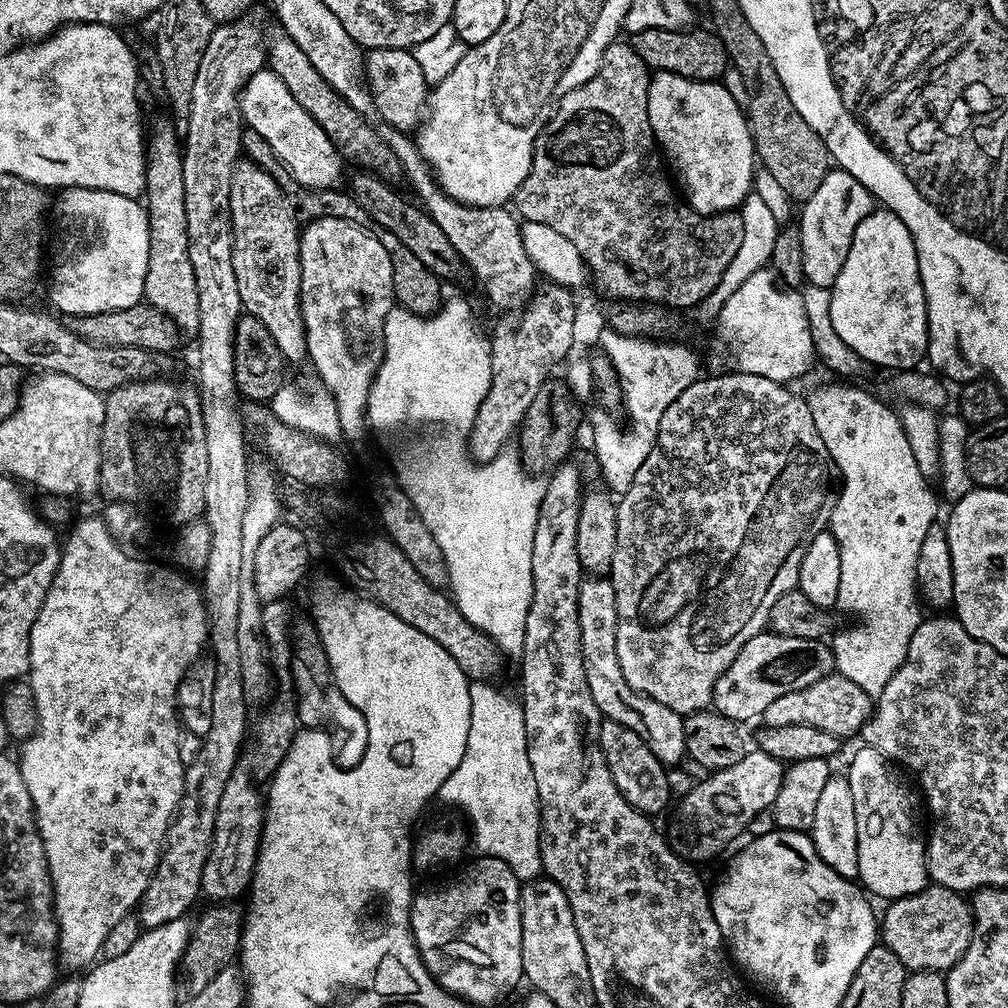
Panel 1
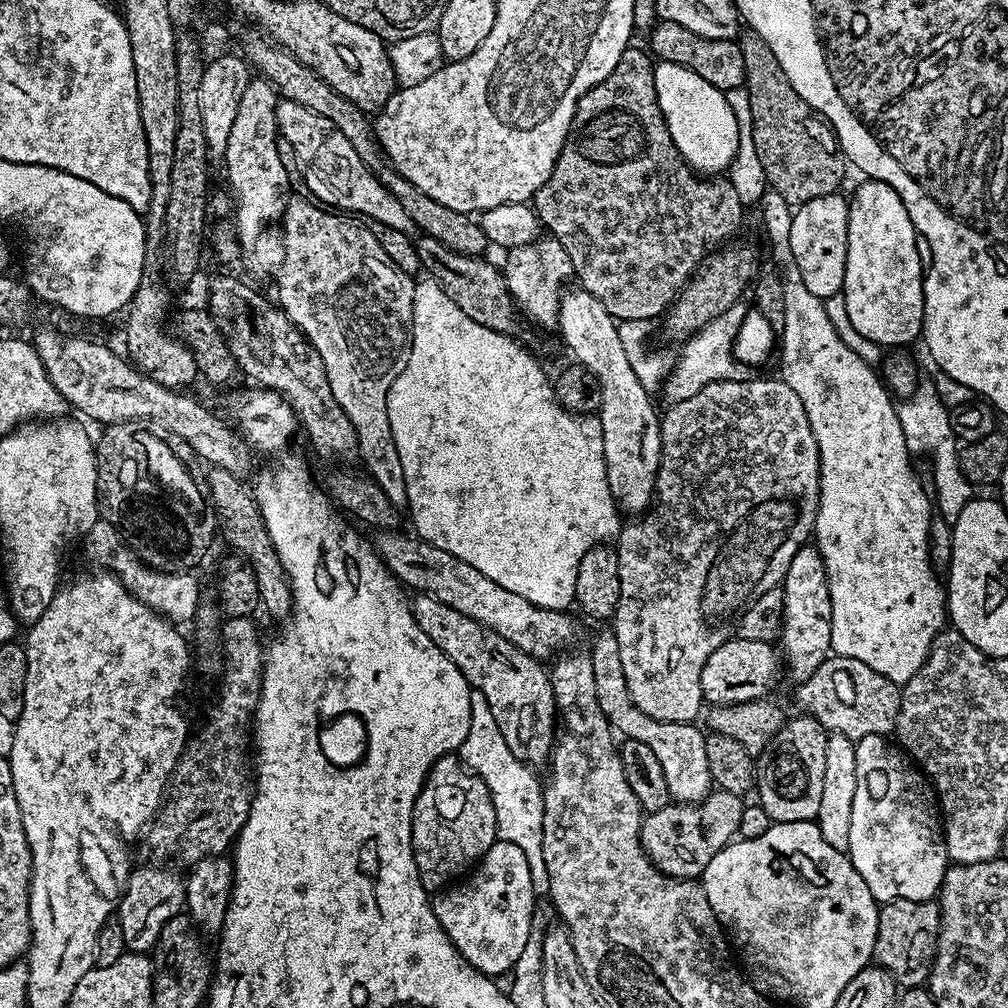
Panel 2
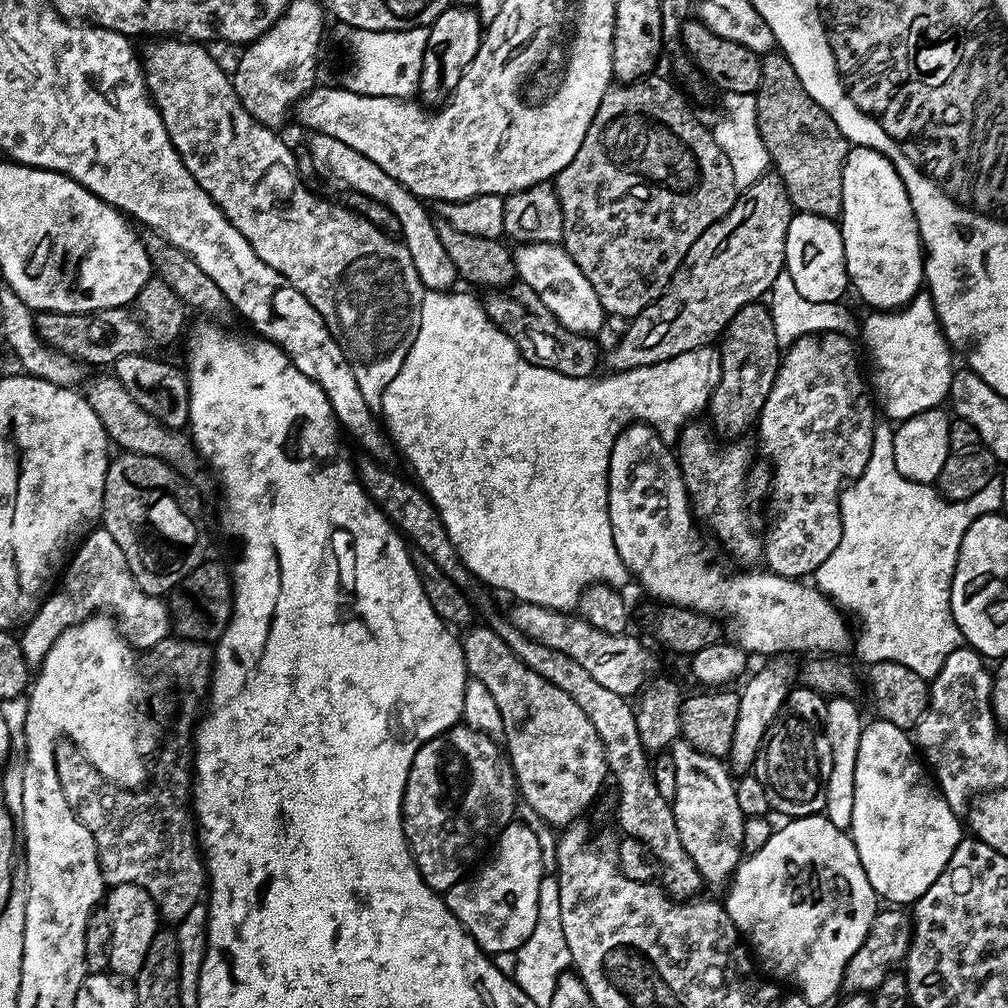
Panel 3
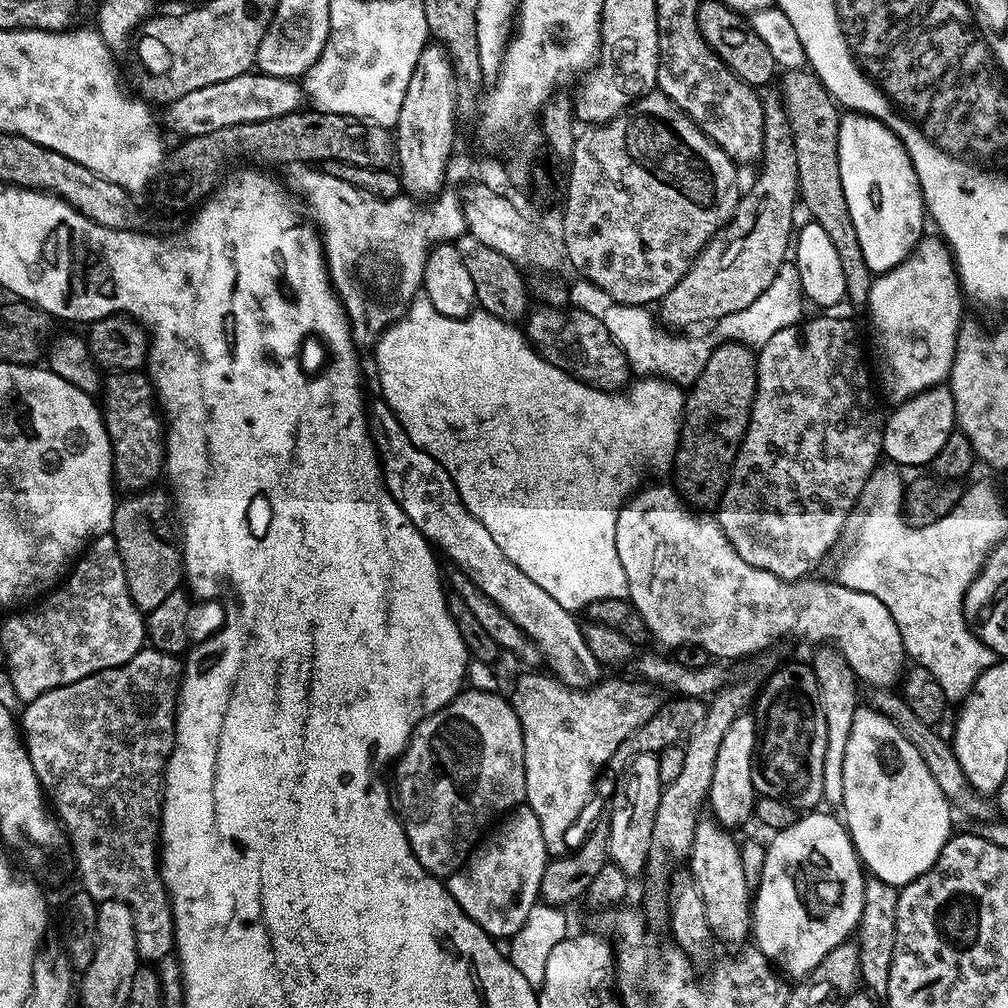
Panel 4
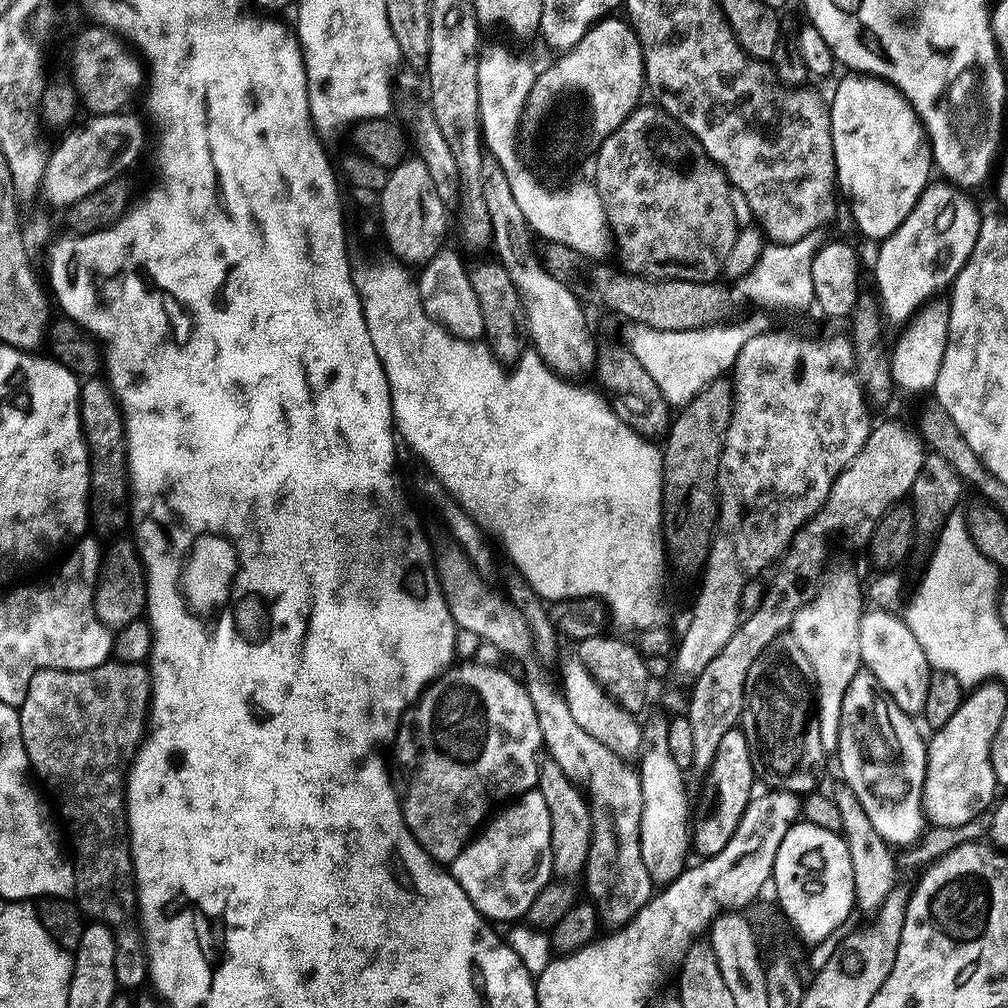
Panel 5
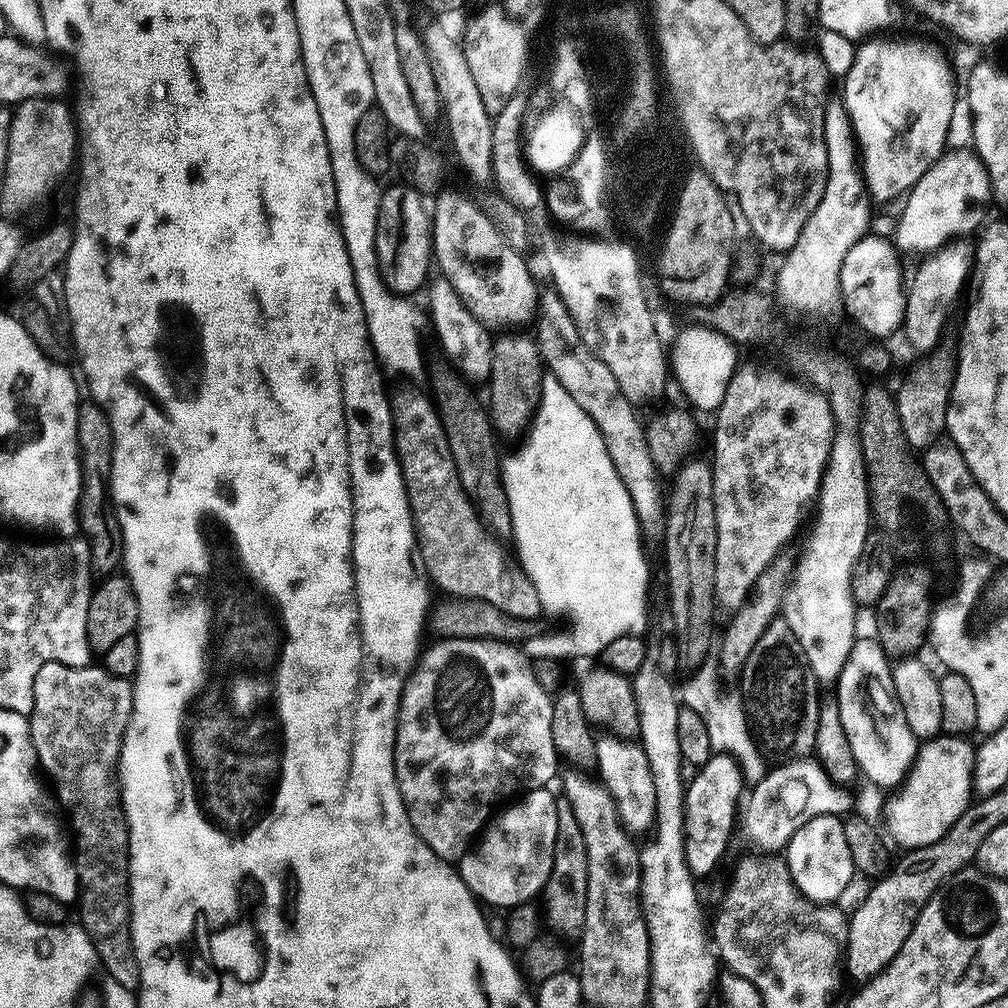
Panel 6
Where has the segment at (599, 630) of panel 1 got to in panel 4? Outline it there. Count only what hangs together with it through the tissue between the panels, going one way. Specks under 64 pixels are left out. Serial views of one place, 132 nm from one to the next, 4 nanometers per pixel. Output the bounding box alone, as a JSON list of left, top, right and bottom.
[690,819,753,945]

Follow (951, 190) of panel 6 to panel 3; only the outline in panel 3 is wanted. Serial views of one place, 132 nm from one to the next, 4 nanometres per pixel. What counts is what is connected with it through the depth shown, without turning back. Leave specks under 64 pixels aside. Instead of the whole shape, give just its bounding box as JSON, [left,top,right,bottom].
[858,290,954,422]

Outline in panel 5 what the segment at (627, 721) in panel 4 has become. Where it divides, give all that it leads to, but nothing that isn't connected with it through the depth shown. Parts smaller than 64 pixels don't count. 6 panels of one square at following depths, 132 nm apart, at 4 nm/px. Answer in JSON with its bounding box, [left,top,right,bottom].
[538,758,592,878]

